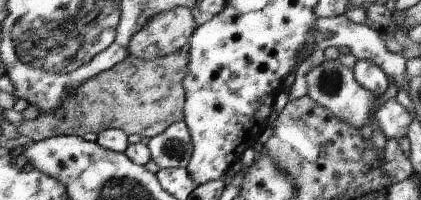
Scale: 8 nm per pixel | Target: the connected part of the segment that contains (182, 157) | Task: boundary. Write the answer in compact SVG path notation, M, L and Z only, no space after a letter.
M183 121L171 123L146 144L151 161L160 169L187 166L191 158L191 140Z

